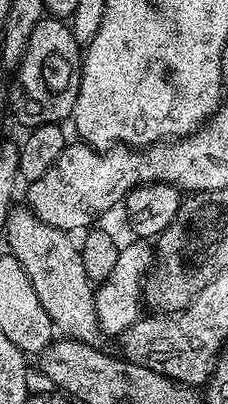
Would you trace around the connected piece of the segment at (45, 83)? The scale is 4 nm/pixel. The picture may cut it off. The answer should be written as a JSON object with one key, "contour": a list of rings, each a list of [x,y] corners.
{"contour":[[[45,18],[34,26],[26,54],[18,69],[20,88],[25,100],[20,108],[28,119],[29,129],[39,124],[60,124],[71,117],[80,93],[80,69],[82,67],[82,47],[75,40],[71,27],[63,19]]]}

